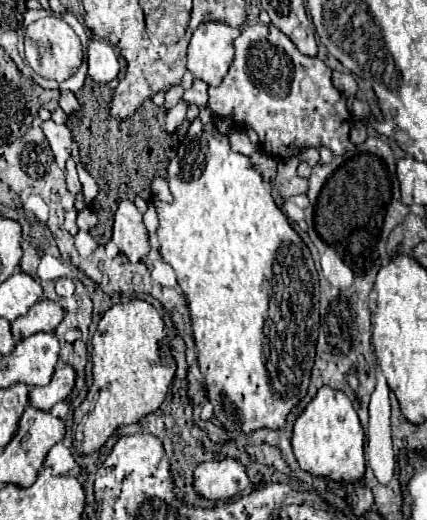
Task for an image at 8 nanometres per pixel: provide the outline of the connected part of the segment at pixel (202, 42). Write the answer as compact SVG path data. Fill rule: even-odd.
M206 20L202 22L194 34L192 34L192 40L188 44L188 70L204 80L206 84L210 86L218 86L222 82L222 78L226 76L232 60L234 60L234 40L238 38L240 34L240 28L232 28L232 26L226 26L224 22L218 22L218 20Z

